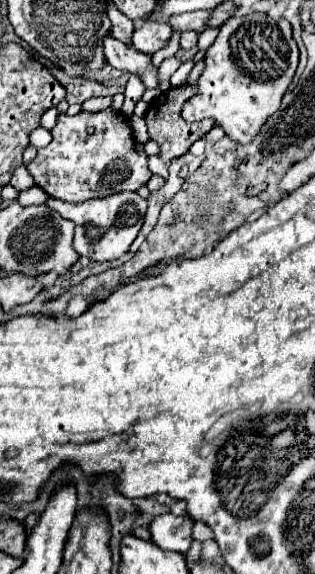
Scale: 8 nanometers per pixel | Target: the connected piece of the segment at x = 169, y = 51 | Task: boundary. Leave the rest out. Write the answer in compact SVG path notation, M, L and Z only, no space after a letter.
M173 31L169 45L157 51L151 56L152 63L156 68L158 68L161 65L162 61L166 58L175 56L175 54L180 49L180 36L180 32Z

